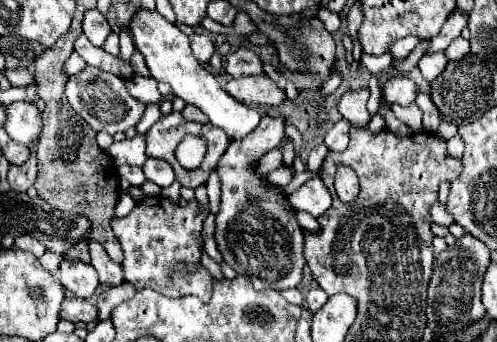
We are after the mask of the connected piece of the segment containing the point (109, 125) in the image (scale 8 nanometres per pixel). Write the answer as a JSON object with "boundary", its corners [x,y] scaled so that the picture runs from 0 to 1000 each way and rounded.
{"boundary":[[[171,196],[159,219],[143,225],[131,249],[131,278],[139,289],[139,307],[191,377],[191,383],[215,383],[223,395],[231,389],[252,389],[260,371],[272,371],[288,330],[292,307],[276,289],[268,289],[252,254],[252,237],[211,213],[191,196]]]}

